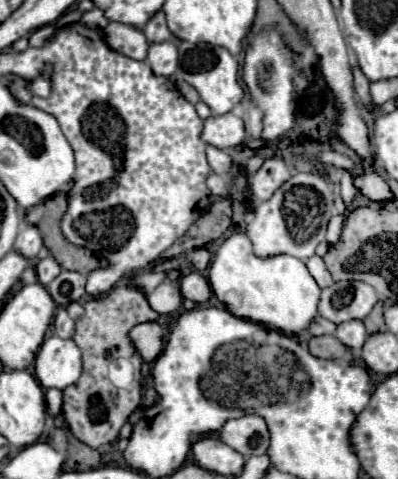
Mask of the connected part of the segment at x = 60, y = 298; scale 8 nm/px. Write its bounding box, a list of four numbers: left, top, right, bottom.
[47,271,85,307]

